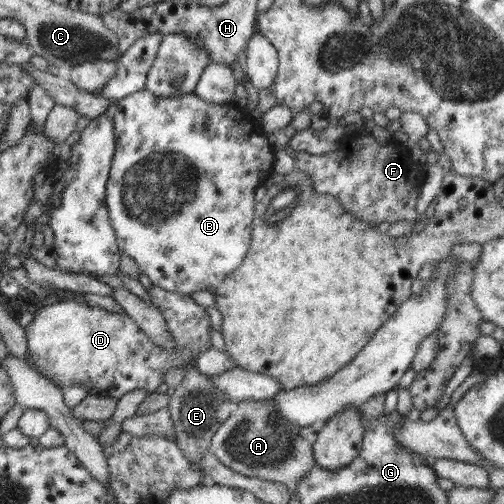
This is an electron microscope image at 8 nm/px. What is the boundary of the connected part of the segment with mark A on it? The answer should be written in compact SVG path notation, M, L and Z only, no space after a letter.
M241 400L235 411L218 427L209 448L216 458L244 476L280 482L295 493L300 479L316 464L313 448L300 435L300 428L292 425L277 412L274 401Z

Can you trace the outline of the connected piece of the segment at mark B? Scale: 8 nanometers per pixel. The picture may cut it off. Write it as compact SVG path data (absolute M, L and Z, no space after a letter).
M146 89L114 100L109 114L114 125L115 152L106 183L105 201L119 249L132 258L138 265L139 272L146 274L152 285L160 289L194 296L198 291L208 291L210 287L218 286L242 264L247 255L256 206L255 192L273 172L273 160L276 159L274 146L260 121L254 120L249 110L238 109L236 114L236 108L232 104L224 106L206 102L193 92L182 97L161 97Z

